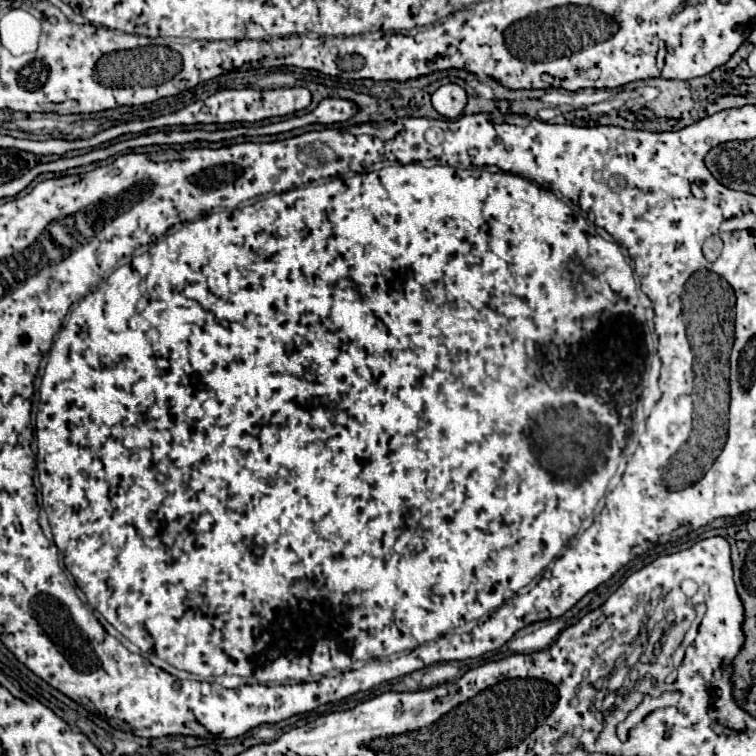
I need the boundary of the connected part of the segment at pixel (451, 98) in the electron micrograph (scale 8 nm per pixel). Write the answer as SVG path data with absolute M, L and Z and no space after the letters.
M458 84L440 86L436 90L436 94L432 94L432 104L436 106L436 112L442 114L444 118L450 118L450 120L462 116L466 102L468 102L466 92Z

